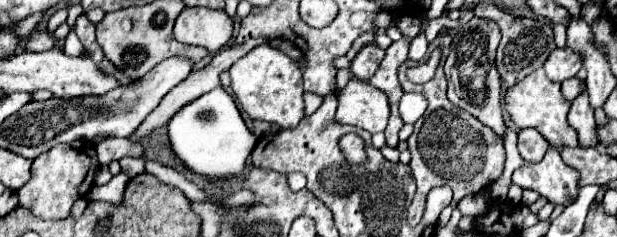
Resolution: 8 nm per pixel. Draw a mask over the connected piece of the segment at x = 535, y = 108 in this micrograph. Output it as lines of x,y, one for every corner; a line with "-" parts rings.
543,68
535,70
533,74
529,74
523,82
517,82
513,88
507,90
507,96
505,96
505,108
511,116
511,120
515,122
517,128
537,128
545,140
555,146
555,148
561,148
561,146
577,146
579,140
577,140
577,132
571,128
571,124
567,122
567,112
571,108
571,102
565,100
561,96
561,88
557,82
551,82

